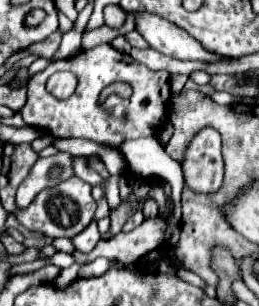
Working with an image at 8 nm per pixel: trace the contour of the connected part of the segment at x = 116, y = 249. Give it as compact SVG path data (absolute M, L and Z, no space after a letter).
M159 214L157 218L147 218L141 226L133 228L131 232L119 232L115 236L111 236L109 240L101 240L93 252L83 254L83 252L75 252L75 260L77 264L87 264L91 260L95 260L97 256L105 256L105 258L117 258L121 264L129 266L135 264L135 260L155 248L159 248L165 242L165 228L167 228L167 218L163 214Z

